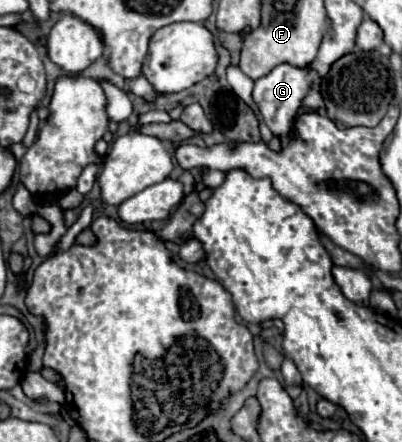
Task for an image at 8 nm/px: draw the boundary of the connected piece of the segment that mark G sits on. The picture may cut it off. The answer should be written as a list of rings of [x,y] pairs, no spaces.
[[[291,63],[277,65],[271,73],[255,81],[253,89],[253,101],[265,121],[265,125],[271,129],[271,133],[279,139],[285,139],[293,133],[295,119],[303,107],[303,99],[309,95],[317,81],[317,71],[313,67],[295,67]]]

